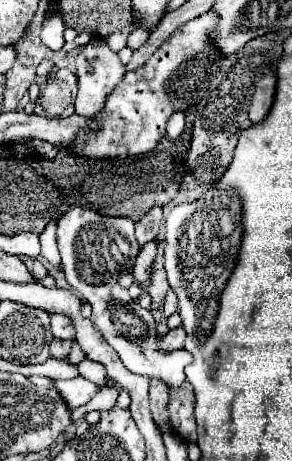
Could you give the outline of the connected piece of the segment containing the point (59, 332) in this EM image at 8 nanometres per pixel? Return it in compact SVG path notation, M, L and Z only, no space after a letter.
M51 314L51 332L55 338L61 340L73 340L75 336L75 328L65 314Z

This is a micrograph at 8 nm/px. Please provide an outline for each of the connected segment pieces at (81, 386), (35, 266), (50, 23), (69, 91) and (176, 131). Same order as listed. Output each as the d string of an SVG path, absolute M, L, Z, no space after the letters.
M77 376L73 380L57 380L55 388L63 396L63 402L67 404L67 408L71 408L71 410L87 404L93 398L93 394L97 392L95 384L91 384L89 380L81 378L81 376Z
M20 255L19 256L22 262L25 262L25 266L27 266L27 270L37 278L37 280L41 280L45 274L47 274L47 270L43 268L43 264L39 262L39 260L35 260L35 258L27 258L27 256Z
M45 12L45 20L41 26L41 40L49 50L61 50L65 44L63 38L63 18L59 16L59 12Z
M55 70L45 84L35 104L35 114L63 118L73 114L73 100L77 94L77 76L69 70Z
M173 112L167 120L167 136L177 140L181 136L183 128L185 128L185 114L183 112Z

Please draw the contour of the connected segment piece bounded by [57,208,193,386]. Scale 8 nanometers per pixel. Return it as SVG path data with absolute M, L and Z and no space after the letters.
M71 208L57 222L57 246L67 284L81 294L87 304L91 304L91 322L105 342L119 354L121 362L135 374L159 378L167 386L181 386L185 382L183 368L193 360L193 356L187 350L173 350L169 354L159 352L157 344L161 338L155 334L157 328L151 312L137 304L134 307L115 304L115 298L111 296L111 288L123 274L127 274L139 254L135 224L129 218L107 218L93 210Z

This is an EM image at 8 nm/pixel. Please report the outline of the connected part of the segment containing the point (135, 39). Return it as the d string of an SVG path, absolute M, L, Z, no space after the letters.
M137 28L131 36L129 36L129 40L127 40L127 46L129 48L133 48L133 50L137 50L139 46L143 46L145 44L145 40L149 38L149 32L145 30L145 28Z

